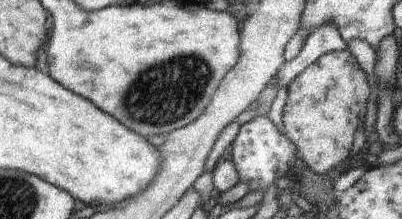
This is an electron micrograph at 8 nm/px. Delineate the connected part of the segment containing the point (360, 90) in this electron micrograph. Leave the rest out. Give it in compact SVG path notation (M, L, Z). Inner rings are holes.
M345 48L323 55L287 87L284 133L315 174L326 174L350 156L354 134L366 115L370 86L355 57Z

